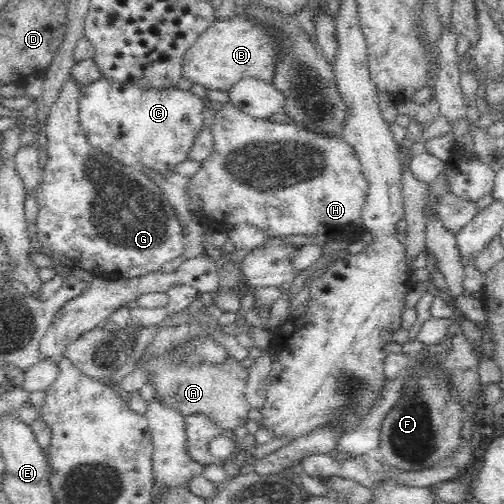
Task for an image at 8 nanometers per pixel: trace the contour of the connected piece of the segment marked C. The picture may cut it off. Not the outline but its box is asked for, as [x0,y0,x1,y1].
[79,76,204,178]

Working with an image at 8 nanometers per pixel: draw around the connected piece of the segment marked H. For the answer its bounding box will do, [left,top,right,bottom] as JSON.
[185,103,368,247]

